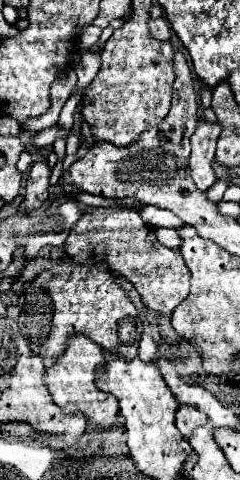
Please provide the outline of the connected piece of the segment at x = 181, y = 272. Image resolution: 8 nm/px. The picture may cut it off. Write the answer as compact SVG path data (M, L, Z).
M95 208L93 214L83 214L83 218L73 226L71 234L67 236L65 252L77 264L91 262L95 258L99 258L99 262L107 262L107 268L111 272L123 276L135 286L135 290L143 298L143 304L149 310L173 310L189 294L191 274L185 266L183 256L179 254L179 250L171 250L159 244L155 230L147 226L135 210Z

